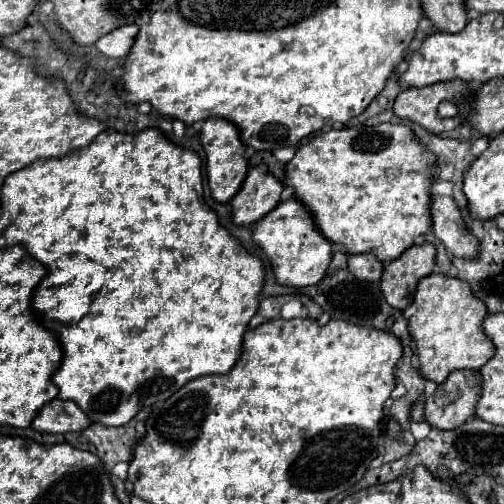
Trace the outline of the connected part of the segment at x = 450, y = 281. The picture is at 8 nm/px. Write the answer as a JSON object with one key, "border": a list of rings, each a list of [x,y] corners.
{"border":[[[435,272],[429,274],[417,284],[413,306],[417,312],[409,318],[409,334],[417,344],[417,356],[421,364],[419,374],[425,376],[427,380],[441,384],[451,372],[465,370],[465,368],[479,370],[493,356],[493,346],[481,330],[481,320],[487,316],[487,306],[477,298],[471,298],[471,290],[467,290],[467,284],[461,282],[459,278],[449,278],[445,274],[435,274]]]}

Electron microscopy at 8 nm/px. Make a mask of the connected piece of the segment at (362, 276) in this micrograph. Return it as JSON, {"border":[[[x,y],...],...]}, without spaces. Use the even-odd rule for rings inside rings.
{"border":[[[369,252],[351,256],[347,266],[349,266],[349,272],[363,282],[379,282],[381,274],[383,274],[383,264],[379,260],[375,260],[375,256]]]}

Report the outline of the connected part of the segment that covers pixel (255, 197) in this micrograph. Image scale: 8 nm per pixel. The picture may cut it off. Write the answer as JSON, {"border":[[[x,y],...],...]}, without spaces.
{"border":[[[267,166],[251,168],[241,190],[231,200],[233,224],[235,226],[255,224],[279,204],[281,192],[283,184],[267,172]]]}

